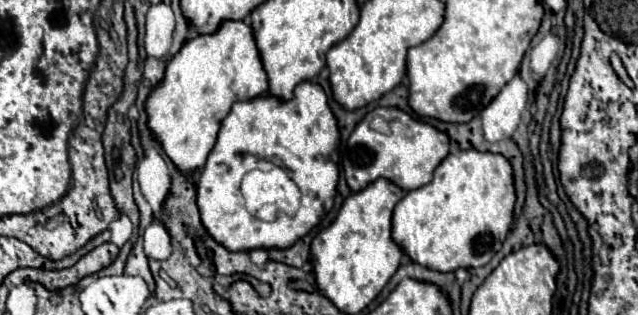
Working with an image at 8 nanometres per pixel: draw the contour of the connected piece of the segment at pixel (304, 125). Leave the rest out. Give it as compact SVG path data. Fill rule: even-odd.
M301 82L289 102L281 102L265 94L255 100L233 104L231 112L221 120L217 142L209 152L199 180L195 182L197 208L209 236L229 252L249 252L255 248L285 250L293 246L301 236L315 228L333 206L339 180L337 146L337 120L319 84ZM273 156L279 158L287 170L291 170L289 176L299 186L303 196L295 216L279 216L275 222L261 222L245 210L239 184L251 170L271 170L273 162L267 158Z

